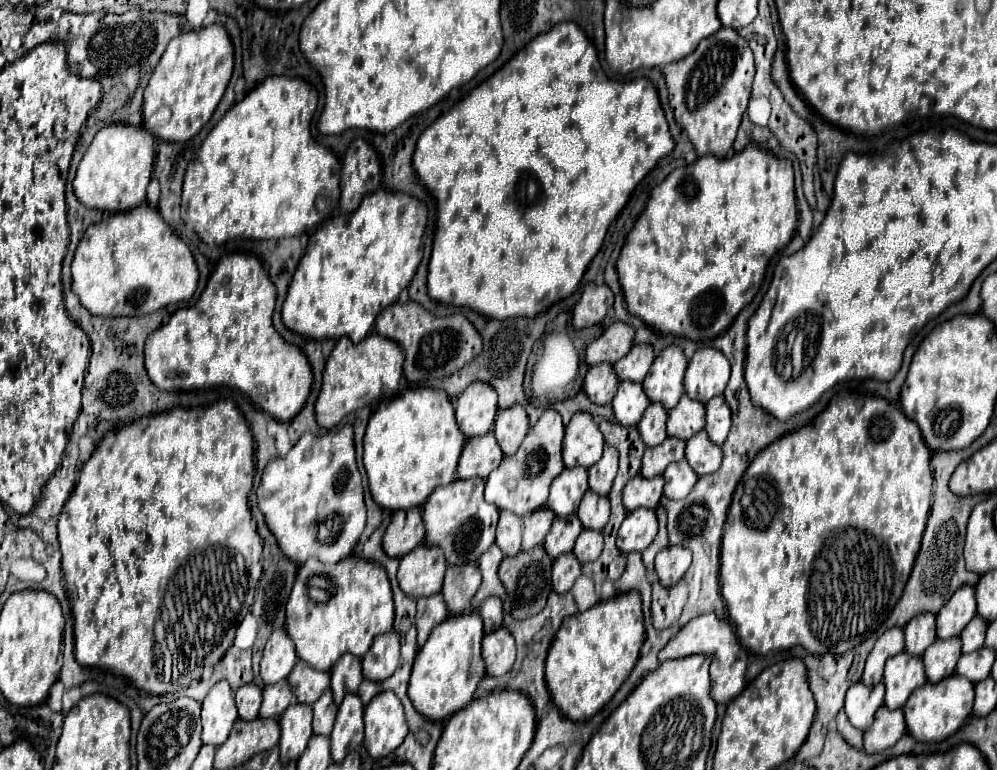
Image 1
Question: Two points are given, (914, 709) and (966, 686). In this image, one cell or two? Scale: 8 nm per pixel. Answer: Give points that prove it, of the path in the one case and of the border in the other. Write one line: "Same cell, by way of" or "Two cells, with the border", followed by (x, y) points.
Same cell, by way of (929, 706), (941, 701)

